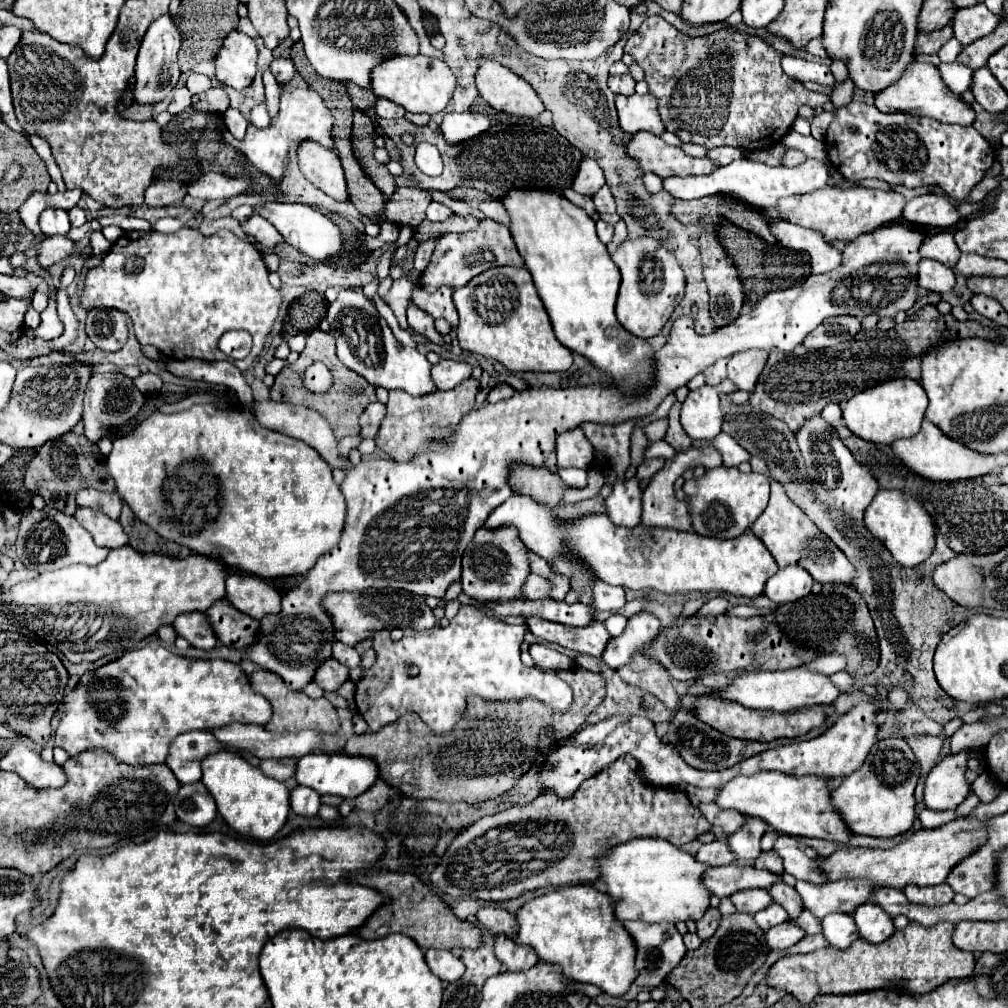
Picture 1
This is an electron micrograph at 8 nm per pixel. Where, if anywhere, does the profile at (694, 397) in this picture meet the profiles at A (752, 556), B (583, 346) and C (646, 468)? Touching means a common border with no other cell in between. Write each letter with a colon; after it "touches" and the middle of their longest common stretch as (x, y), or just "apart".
A: apart
B: apart
C: apart

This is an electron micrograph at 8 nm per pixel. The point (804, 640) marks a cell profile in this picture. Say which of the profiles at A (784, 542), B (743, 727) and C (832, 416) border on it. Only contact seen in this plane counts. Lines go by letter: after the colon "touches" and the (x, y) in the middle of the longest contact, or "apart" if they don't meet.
A: touches (838, 583)
B: apart
C: apart

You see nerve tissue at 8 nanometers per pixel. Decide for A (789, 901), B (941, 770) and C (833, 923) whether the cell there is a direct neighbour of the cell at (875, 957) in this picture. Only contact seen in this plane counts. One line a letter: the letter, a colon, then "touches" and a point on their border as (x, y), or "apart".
A: apart
B: apart
C: touches (844, 948)

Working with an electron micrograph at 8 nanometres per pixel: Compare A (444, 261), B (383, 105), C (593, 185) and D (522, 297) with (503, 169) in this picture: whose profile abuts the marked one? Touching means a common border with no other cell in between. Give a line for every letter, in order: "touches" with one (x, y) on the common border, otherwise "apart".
A: apart
B: touches (391, 118)
C: touches (577, 171)
D: apart

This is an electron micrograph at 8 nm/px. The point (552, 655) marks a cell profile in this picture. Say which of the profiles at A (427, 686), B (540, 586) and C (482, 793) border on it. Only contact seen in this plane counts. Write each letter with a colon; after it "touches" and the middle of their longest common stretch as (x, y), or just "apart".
A: touches (545, 669)
B: apart
C: touches (567, 668)

